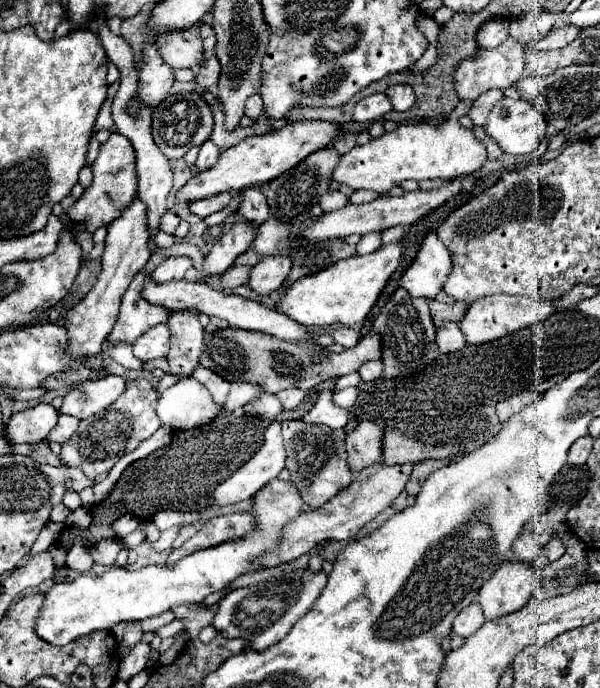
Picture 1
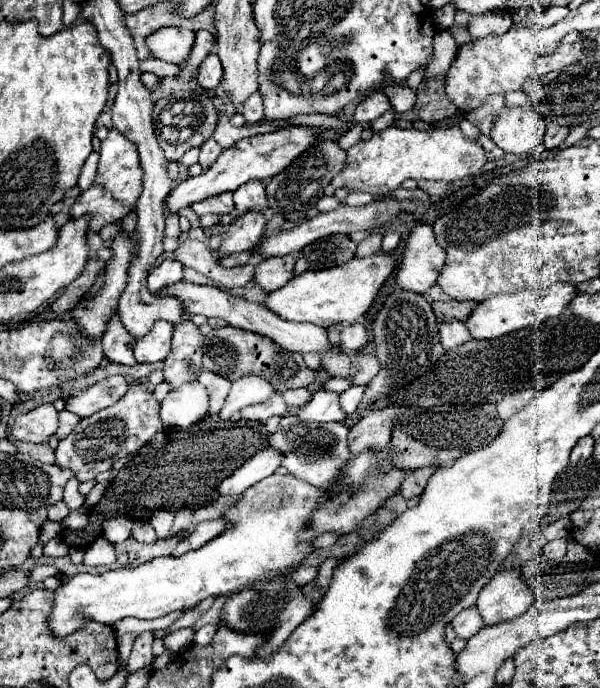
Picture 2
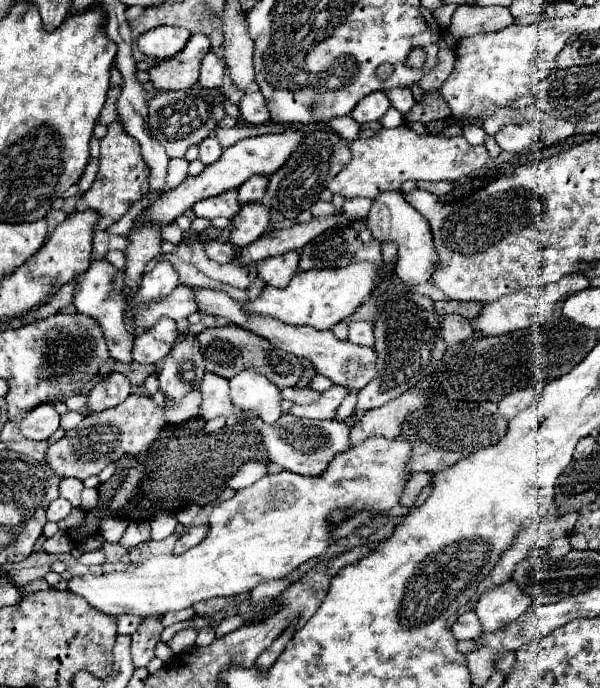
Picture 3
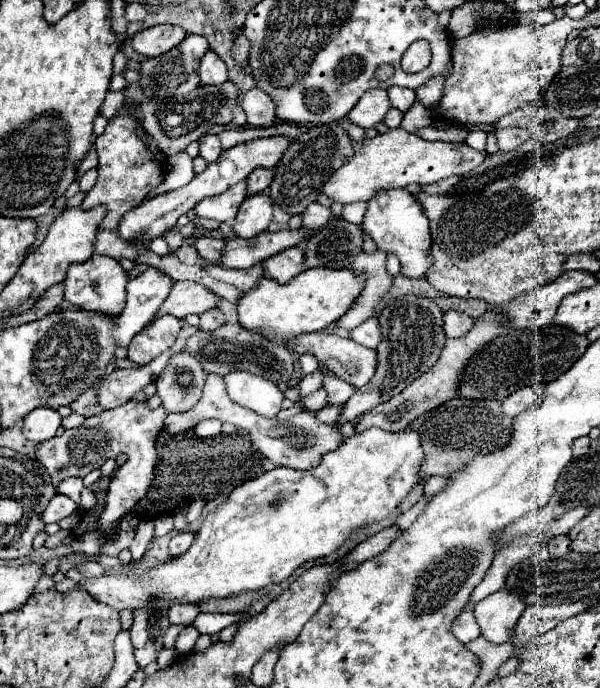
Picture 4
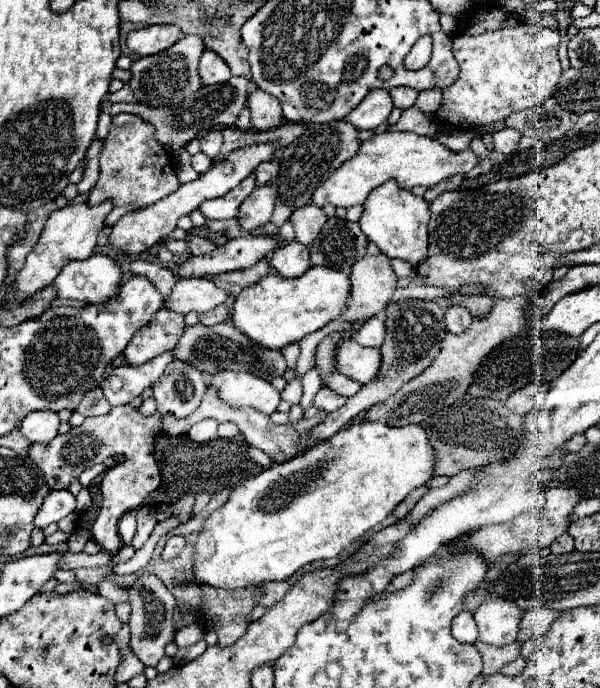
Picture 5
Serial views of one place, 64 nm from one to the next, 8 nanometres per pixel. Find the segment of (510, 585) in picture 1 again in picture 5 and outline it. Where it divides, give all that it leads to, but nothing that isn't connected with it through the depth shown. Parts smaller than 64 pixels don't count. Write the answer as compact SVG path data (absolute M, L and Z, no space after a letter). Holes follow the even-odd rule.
M490 596L474 612L474 620L480 630L480 640L492 646L504 646L516 642L518 622L522 610L512 604L512 600L500 600L500 596Z

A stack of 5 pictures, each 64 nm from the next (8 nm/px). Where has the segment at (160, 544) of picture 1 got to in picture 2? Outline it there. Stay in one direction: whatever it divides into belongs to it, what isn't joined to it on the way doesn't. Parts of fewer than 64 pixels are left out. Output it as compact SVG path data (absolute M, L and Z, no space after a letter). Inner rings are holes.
M184 508L184 510L180 510L180 512L176 512L176 520L174 520L174 526L172 526L172 530L170 530L170 534L166 536L166 538L174 538L178 532L184 532L184 530L188 530L190 528L190 524L192 524L192 510L190 508Z

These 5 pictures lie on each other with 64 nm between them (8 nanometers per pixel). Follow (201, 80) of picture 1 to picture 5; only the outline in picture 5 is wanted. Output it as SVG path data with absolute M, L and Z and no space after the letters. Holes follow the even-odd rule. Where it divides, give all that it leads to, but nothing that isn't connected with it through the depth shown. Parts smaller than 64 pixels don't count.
M206 50L202 54L198 74L204 84L222 84L224 80L228 80L232 76L230 68L224 64L224 60L220 56L216 56L216 52L212 52L212 50Z

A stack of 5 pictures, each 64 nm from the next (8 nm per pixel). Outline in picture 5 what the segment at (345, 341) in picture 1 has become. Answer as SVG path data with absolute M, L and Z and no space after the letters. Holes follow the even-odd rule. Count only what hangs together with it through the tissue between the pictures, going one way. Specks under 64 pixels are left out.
M370 318L368 322L364 322L356 332L354 332L354 340L360 346L372 346L372 348L380 348L384 342L386 330L384 330L384 322L380 318Z

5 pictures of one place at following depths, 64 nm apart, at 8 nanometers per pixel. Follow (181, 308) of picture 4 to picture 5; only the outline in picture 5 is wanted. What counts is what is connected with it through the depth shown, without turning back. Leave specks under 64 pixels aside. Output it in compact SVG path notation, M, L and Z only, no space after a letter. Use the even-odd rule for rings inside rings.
M188 278L178 280L172 288L170 298L166 300L166 308L172 312L188 314L188 312L208 312L228 300L228 294L220 290L212 280L206 278Z

